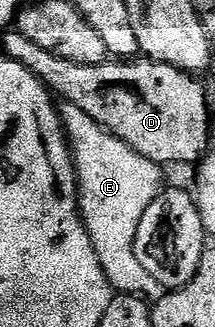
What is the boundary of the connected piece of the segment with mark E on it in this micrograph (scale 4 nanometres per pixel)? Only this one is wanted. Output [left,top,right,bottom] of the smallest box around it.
[60,104,164,303]

